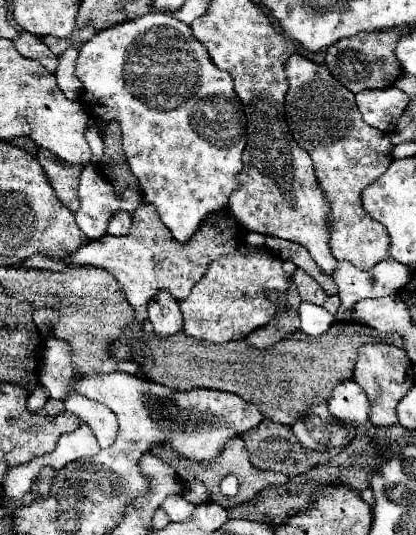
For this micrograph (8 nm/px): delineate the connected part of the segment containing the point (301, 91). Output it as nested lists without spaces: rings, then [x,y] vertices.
[[[293,54],[285,62],[285,74],[289,82],[285,96],[289,130],[295,142],[311,156],[317,180],[331,202],[331,254],[337,260],[351,262],[359,270],[371,270],[375,264],[391,258],[389,236],[379,222],[373,222],[367,216],[361,204],[361,192],[389,168],[393,160],[393,142],[389,134],[375,130],[361,120],[355,106],[355,94],[343,88],[327,66]]]

